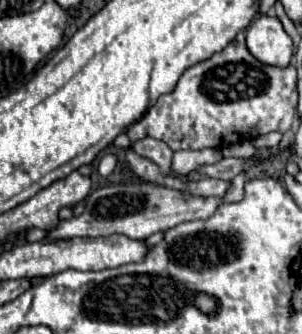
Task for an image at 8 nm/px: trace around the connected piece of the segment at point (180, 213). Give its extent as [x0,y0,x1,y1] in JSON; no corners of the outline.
[49,173,247,238]

